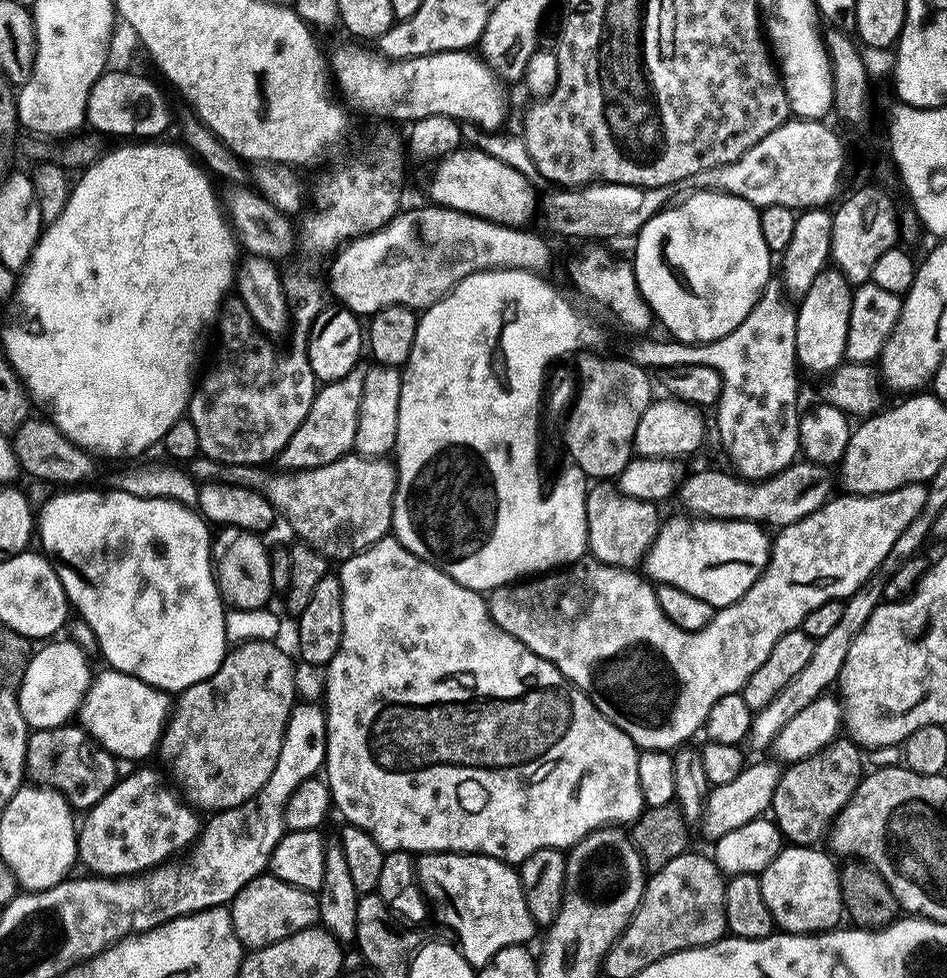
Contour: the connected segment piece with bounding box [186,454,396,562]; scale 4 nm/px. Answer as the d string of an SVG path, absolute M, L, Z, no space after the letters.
M201 454L196 458L187 461L186 471L188 475L195 480L197 483L220 483L224 485L238 485L240 487L256 487L260 493L265 496L269 502L272 503L272 507L276 509L277 513L281 517L284 516L288 519L288 524L297 532L299 539L312 545L312 547L317 548L323 556L328 557L329 561L332 562L343 562L350 556L355 556L357 552L363 550L363 548L369 548L374 542L385 539L389 535L392 526L392 507L394 506L394 494L396 493L396 466L391 459L385 458L383 456L362 456L359 454L349 454L341 458L340 460L335 460L330 462L326 466L318 466L317 468L307 467L304 472L296 472L297 470L288 470L283 474L276 474L280 476L265 476L264 471L259 470L253 465L244 464L224 464L218 463L217 460L210 459L207 456Z

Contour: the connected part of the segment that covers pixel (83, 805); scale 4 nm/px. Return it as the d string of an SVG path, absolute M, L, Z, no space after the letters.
M72 727L35 729L28 737L24 770L33 785L50 786L54 791L61 792L73 809L87 810L95 806L116 784L118 760L97 740L92 739L83 727Z

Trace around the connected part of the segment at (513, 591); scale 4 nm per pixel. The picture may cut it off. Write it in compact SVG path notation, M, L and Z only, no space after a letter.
M905 484L903 488L896 488L893 492L880 492L876 496L843 495L837 495L829 500L817 512L802 518L797 524L787 524L777 535L780 537L777 538L776 545L770 548L768 564L764 568L764 573L758 578L758 582L749 584L735 602L719 609L713 615L712 621L700 632L687 632L674 626L674 622L670 622L666 618L666 614L662 614L662 606L658 606L653 585L651 583L644 584L645 577L643 575L625 568L611 568L610 565L601 564L599 560L591 558L547 574L536 574L531 578L524 578L519 582L503 584L501 588L491 589L486 596L488 613L492 615L493 622L499 628L506 630L514 638L518 638L534 654L546 658L564 675L569 685L585 692L600 713L610 722L614 722L614 726L618 726L634 741L637 749L672 750L680 746L675 746L675 744L690 739L695 732L699 733L703 729L704 720L710 714L710 706L714 706L714 702L718 702L718 698L731 692L740 692L743 689L750 674L754 674L754 670L758 670L758 666L762 666L762 662L766 662L766 654L770 654L770 650L774 650L774 642L778 642L778 638L782 638L782 634L797 631L803 625L806 614L810 614L810 610L814 610L814 606L822 606L822 602L831 600L844 600L873 579L875 572L872 571L880 563L883 565L887 561L894 542L898 542L898 536L924 511L928 489L924 484Z

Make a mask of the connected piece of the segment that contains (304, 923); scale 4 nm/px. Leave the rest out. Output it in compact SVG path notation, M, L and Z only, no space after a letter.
M261 874L245 885L230 903L232 928L245 949L265 948L298 930L313 927L320 918L320 901L317 893L282 882L277 876Z

